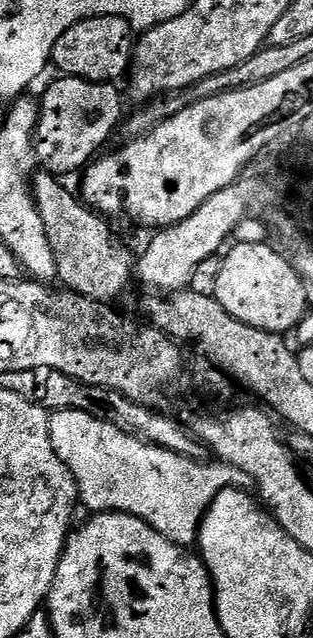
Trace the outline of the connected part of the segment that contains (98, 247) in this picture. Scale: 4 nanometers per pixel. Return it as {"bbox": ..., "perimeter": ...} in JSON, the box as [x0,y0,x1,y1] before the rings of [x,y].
{"bbox":[33,171,137,303],"perimeter":[[[42,171],[36,172],[33,177],[33,194],[35,197],[35,205],[39,208],[39,214],[41,215],[41,223],[45,223],[45,235],[49,235],[49,247],[53,247],[53,259],[57,263],[57,278],[60,282],[64,281],[66,288],[72,293],[80,293],[82,297],[88,297],[90,301],[96,303],[111,303],[114,297],[119,297],[127,288],[131,285],[131,277],[133,281],[133,274],[137,269],[137,257],[136,254],[131,254],[117,238],[111,234],[111,229],[106,225],[108,222],[104,220],[100,214],[96,213],[94,209],[83,204],[82,200],[78,196],[75,197],[62,185],[60,178],[53,173],[45,173]]]}

